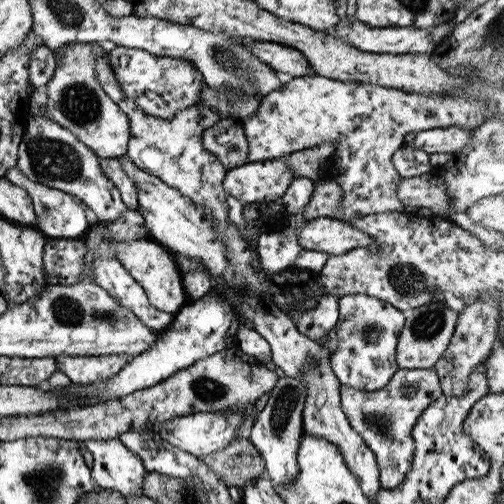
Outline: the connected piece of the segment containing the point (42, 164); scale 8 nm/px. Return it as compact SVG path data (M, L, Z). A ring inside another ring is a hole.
M31 111L29 113L30 117L18 147L16 164L24 176L50 188L70 193L88 208L96 220L116 220L126 214L128 208L118 188L104 176L100 168L99 156L67 128L51 121L44 113L35 115L32 115Z

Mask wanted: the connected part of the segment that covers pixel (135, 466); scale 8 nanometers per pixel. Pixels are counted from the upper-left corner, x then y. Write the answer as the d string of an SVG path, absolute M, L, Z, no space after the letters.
M120 440L81 441L91 467L92 480L102 490L121 492L124 496L142 496L145 474L142 459L128 450Z

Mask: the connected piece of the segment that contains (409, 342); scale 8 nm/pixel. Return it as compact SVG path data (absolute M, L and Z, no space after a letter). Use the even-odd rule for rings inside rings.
M433 300L407 312L404 328L398 336L396 362L400 369L427 369L436 367L437 360L447 350L450 340L454 338L457 318L462 310L452 310L448 306Z

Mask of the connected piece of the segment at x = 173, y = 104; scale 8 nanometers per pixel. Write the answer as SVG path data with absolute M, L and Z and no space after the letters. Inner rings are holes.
M110 46L110 68L119 87L147 115L171 119L179 110L184 110L199 101L203 89L203 77L187 59L156 56L145 50Z

